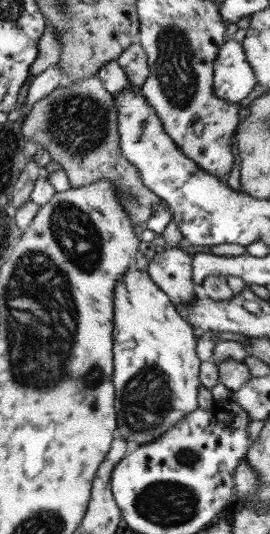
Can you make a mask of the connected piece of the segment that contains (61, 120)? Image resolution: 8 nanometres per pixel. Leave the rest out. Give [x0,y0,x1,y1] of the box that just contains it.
[20,75,158,226]

